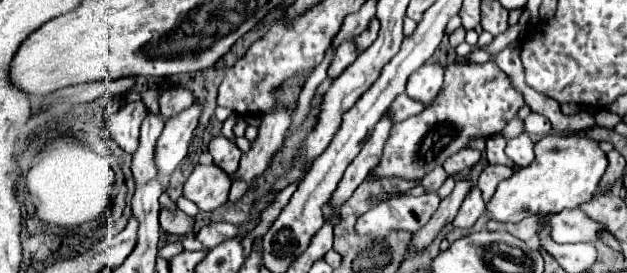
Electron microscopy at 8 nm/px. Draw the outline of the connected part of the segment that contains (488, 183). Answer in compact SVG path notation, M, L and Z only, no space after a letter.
M486 166L476 184L484 194L484 200L488 202L488 198L494 194L498 182L502 182L504 178L510 178L516 170L518 170L518 166Z

